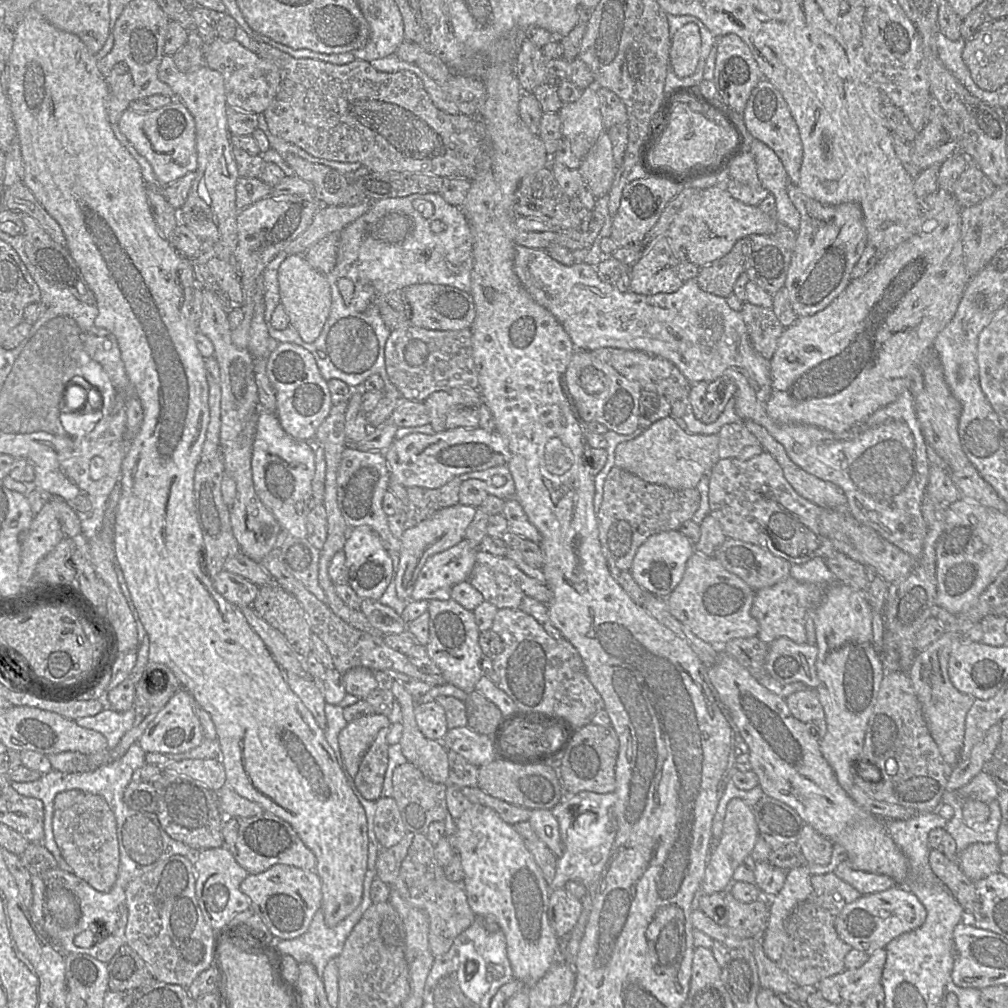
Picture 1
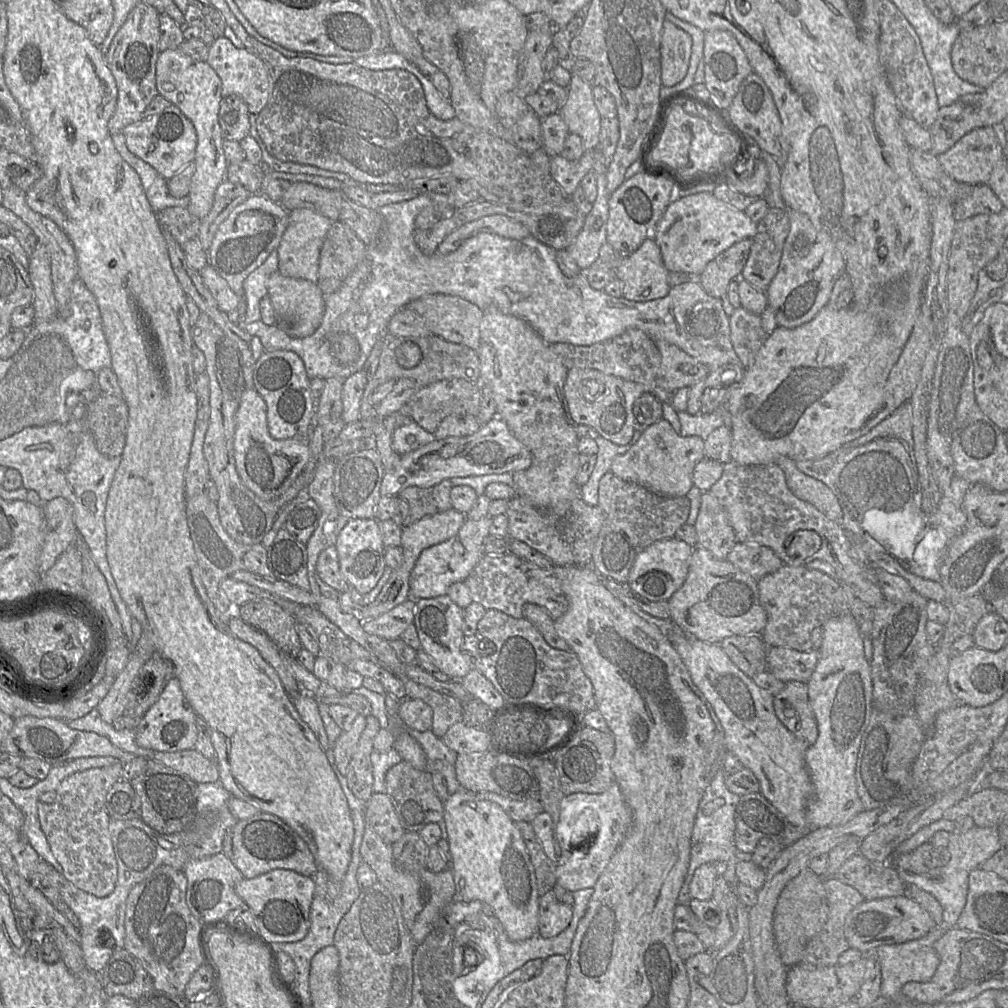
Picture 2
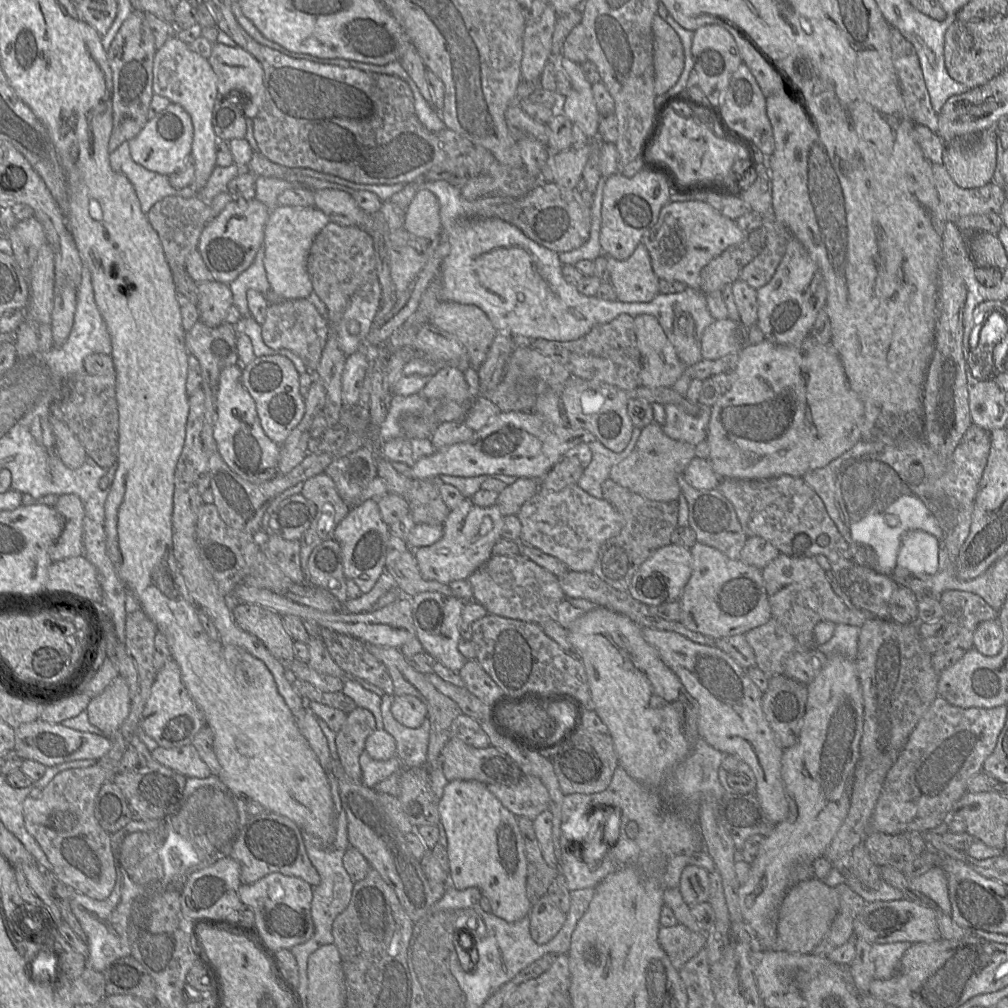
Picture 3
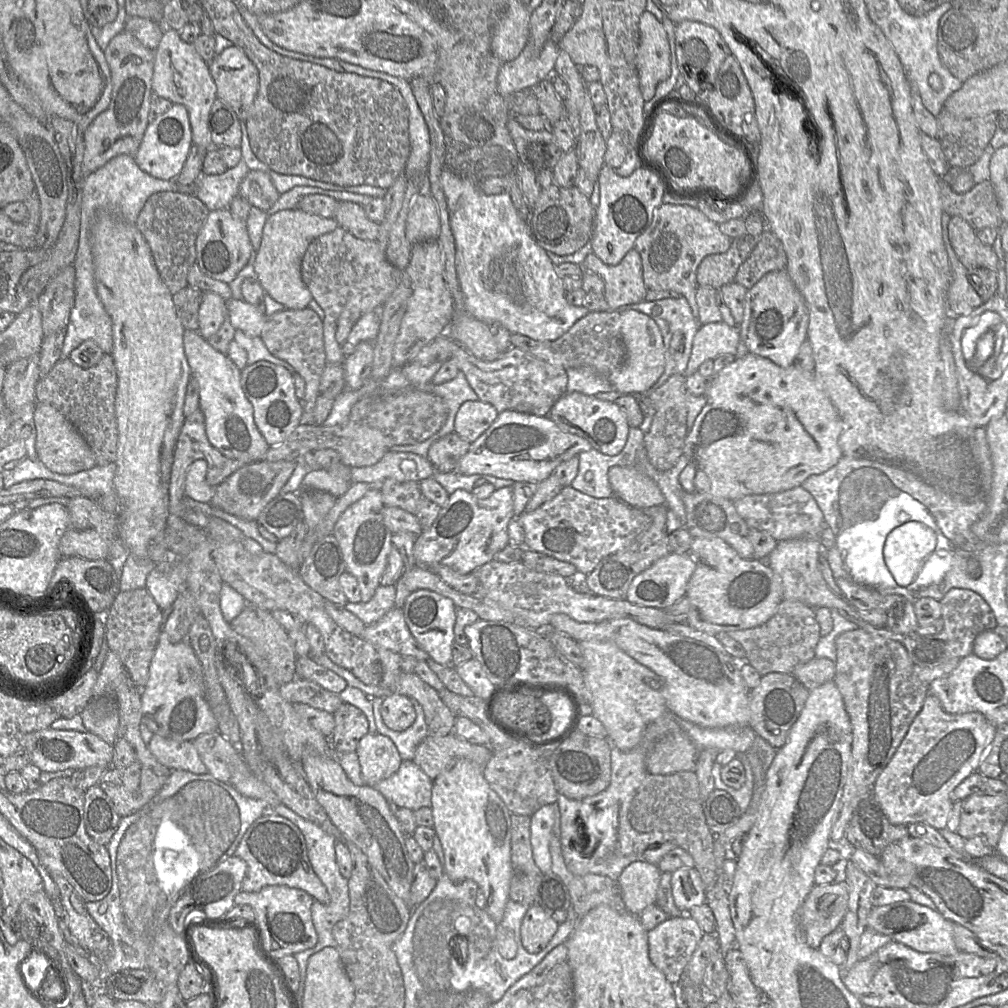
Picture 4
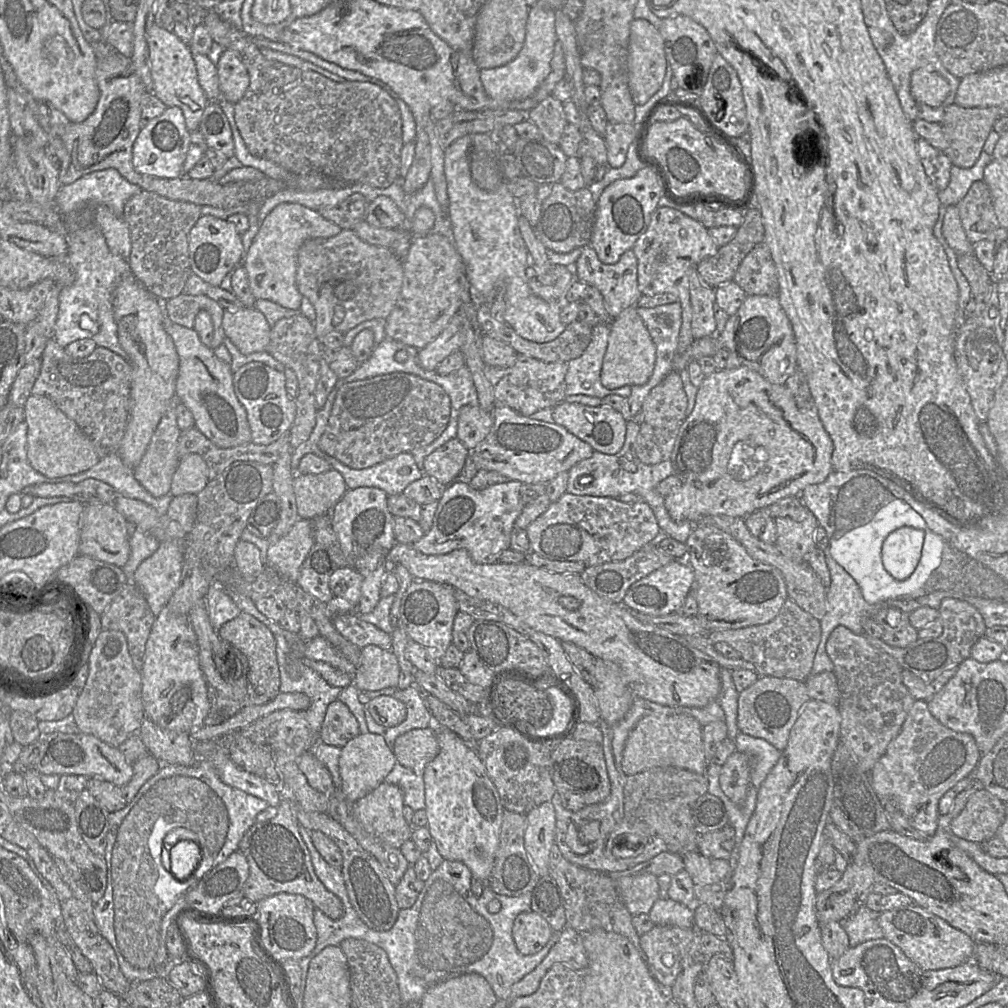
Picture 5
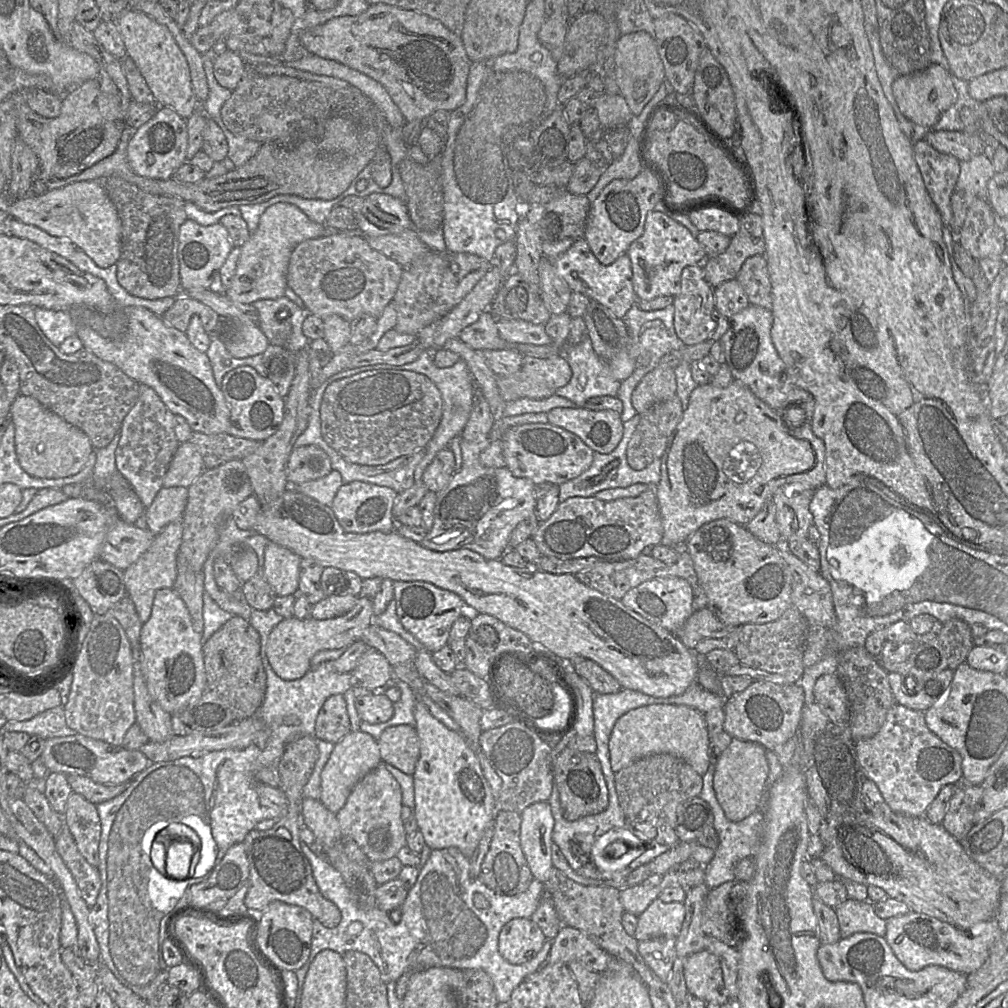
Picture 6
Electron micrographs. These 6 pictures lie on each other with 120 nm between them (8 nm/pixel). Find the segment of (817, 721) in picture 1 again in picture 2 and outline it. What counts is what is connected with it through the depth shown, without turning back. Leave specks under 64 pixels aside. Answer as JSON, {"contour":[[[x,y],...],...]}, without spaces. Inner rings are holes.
{"contour":[[[786,682],[784,688],[773,697],[773,708],[780,722],[809,746],[815,743],[818,729],[809,705],[807,684]]]}

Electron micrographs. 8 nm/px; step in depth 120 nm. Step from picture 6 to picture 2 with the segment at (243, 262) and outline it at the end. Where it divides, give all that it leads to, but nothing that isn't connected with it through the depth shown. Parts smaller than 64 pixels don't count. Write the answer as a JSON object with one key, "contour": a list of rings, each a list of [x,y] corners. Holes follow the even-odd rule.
{"contour":[[[296,208],[289,211],[288,224],[277,247],[278,271],[287,277],[316,283],[320,251],[331,222],[327,216],[308,208]]]}

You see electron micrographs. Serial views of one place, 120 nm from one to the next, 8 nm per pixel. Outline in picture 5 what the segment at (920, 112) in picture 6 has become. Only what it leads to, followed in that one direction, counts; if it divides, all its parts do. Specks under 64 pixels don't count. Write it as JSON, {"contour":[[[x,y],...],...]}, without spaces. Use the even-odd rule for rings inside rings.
{"contour":[[[919,68],[910,77],[910,93],[919,104],[940,106],[950,91],[947,80],[934,70]]]}

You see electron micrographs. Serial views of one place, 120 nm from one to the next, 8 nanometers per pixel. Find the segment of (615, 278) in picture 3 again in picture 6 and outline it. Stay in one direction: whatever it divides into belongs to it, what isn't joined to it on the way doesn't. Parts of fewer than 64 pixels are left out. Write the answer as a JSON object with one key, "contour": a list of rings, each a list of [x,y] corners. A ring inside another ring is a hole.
{"contour":[[[579,238],[566,252],[553,260],[553,264],[557,275],[572,292],[581,293],[605,306],[618,319],[624,320],[630,308],[638,302],[632,282],[631,261],[627,254],[621,255],[610,265],[602,265],[592,253],[587,241]]]}

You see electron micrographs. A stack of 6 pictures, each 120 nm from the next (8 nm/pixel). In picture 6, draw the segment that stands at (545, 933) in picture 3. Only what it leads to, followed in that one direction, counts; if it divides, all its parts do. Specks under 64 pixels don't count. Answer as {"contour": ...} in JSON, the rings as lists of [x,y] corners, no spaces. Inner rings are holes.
{"contour":[[[515,918],[500,931],[498,949],[510,964],[520,965],[533,959],[547,938],[531,918]]]}

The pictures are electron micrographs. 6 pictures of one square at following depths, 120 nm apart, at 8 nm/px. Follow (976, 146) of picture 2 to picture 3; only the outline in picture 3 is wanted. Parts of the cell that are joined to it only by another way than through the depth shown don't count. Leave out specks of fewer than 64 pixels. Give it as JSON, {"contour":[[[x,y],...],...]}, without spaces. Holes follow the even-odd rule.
{"contour":[[[988,128],[977,135],[956,137],[945,143],[943,164],[953,181],[961,188],[977,188],[989,182],[1000,182],[997,161],[997,129]]]}

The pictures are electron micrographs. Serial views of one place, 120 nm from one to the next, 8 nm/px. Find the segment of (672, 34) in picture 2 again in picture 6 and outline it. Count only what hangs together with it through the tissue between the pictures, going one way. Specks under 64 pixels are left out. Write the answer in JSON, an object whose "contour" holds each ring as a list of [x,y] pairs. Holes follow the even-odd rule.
{"contour":[[[644,31],[620,36],[614,55],[615,80],[631,113],[639,115],[665,79],[665,69],[654,37]]]}

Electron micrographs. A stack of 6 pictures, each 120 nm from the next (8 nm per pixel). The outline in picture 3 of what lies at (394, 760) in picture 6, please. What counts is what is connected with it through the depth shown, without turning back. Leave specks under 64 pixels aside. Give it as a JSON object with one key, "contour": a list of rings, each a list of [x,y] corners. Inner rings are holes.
{"contour":[[[449,739],[442,750],[442,770],[448,781],[475,780],[488,784],[514,785],[524,775],[519,766],[501,750],[489,746],[475,748],[459,739]]]}

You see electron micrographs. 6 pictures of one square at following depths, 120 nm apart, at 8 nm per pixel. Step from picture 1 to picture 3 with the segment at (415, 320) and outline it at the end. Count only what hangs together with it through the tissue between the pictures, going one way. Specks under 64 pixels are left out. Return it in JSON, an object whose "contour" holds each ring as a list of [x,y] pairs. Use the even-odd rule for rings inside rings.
{"contour":[[[440,301],[431,314],[430,322],[464,346],[469,364],[475,369],[486,358],[496,336],[496,329],[487,315],[472,304]]]}

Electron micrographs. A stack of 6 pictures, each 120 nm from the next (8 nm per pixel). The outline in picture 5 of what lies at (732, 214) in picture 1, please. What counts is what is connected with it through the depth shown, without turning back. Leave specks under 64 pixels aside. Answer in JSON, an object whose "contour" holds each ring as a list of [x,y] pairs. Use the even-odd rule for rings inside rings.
{"contour":[[[658,206],[653,212],[647,230],[636,240],[631,249],[637,258],[638,288],[642,295],[672,293],[678,297],[682,308],[682,323],[677,353],[685,352],[695,340],[691,331],[693,311],[690,301],[689,276],[702,260],[713,256],[718,249],[708,229],[699,221],[675,208],[665,206]]]}

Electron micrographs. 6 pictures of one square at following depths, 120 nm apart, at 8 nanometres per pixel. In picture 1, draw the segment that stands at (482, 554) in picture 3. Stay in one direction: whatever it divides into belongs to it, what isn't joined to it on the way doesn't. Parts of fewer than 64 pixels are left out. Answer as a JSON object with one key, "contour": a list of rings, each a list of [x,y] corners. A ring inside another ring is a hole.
{"contour":[[[464,538],[449,549],[428,558],[417,577],[411,599],[451,599],[452,588],[460,582],[468,581],[478,550]]]}

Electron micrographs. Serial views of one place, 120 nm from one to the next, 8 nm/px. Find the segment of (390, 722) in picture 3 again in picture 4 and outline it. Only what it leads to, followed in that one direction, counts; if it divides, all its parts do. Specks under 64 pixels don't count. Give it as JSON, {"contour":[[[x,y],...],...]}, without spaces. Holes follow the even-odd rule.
{"contour":[[[374,697],[372,701],[377,732],[394,742],[402,760],[413,761],[417,746],[429,735],[424,710],[416,699],[411,699],[416,711],[415,722],[404,731],[394,731],[385,725],[381,717],[380,707],[385,697]]]}

